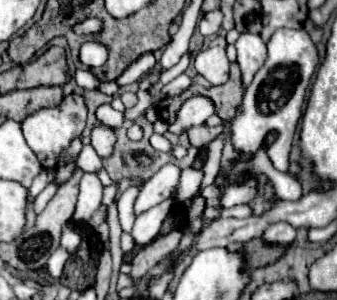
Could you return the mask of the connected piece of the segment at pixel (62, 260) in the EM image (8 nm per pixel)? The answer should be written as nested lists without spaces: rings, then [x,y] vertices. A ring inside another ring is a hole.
[[[58,248],[46,262],[46,272],[52,276],[52,278],[60,278],[62,276],[62,268],[66,264],[66,260],[70,258],[70,254],[64,250],[64,248]]]

